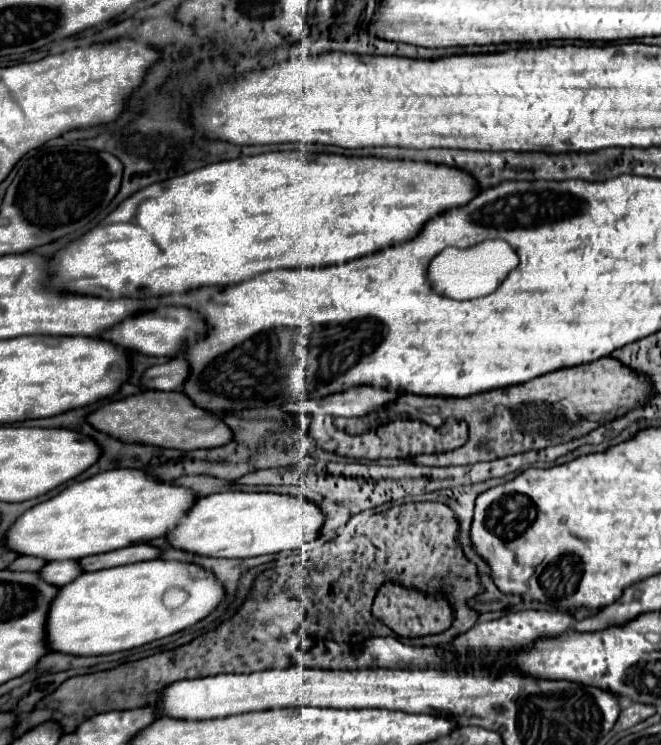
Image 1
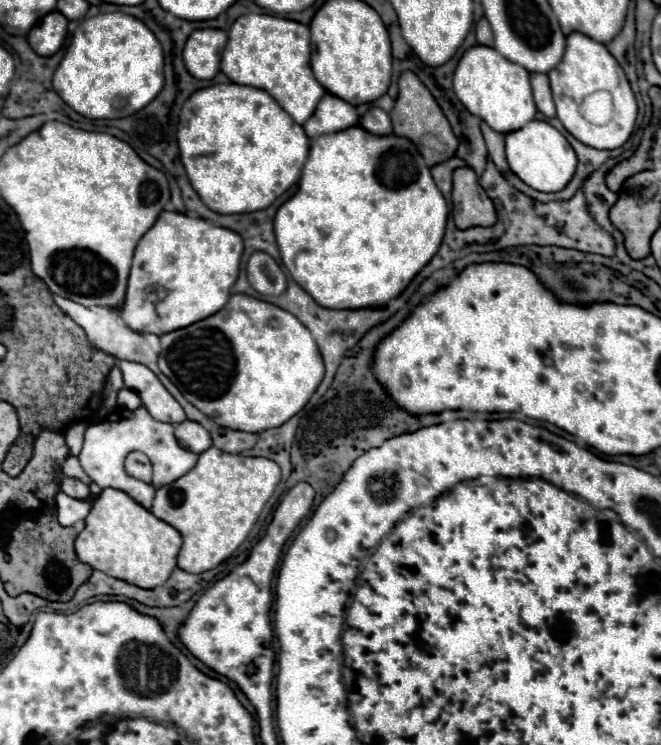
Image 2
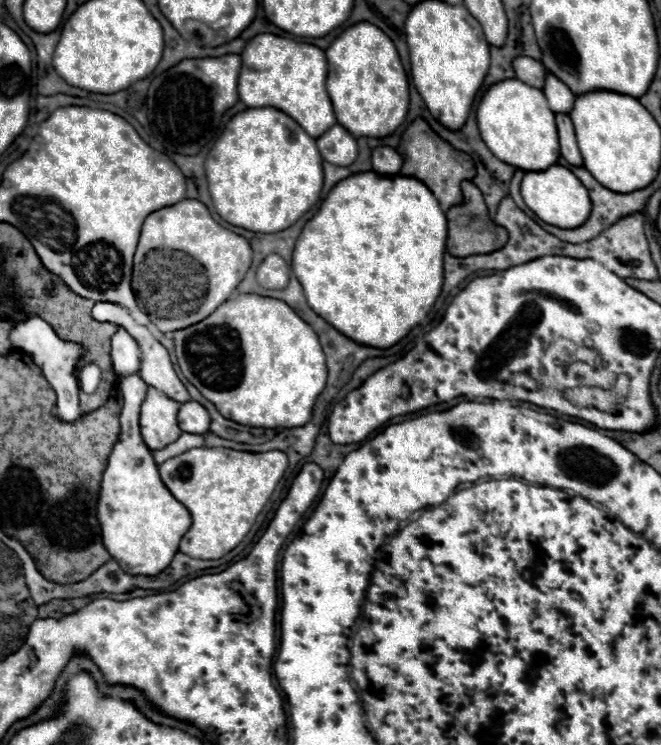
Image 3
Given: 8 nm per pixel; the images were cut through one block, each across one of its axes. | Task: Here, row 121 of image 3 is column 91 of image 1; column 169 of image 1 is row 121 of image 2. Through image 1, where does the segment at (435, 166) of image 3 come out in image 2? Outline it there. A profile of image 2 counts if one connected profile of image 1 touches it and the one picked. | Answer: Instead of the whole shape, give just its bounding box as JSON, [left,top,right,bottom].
[390,70,458,168]

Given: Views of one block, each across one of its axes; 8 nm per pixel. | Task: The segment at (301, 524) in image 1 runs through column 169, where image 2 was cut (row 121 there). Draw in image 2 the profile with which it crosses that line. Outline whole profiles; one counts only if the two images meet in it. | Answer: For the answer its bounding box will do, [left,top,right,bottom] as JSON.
[506,120,578,194]

